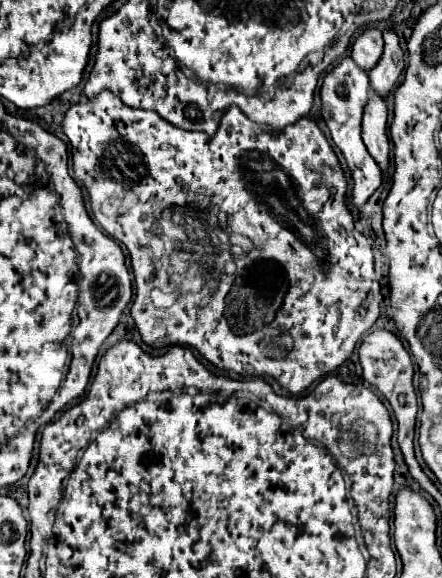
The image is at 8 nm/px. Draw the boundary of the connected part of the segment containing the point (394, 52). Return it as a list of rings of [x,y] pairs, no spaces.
[[[393,26],[383,30],[383,56],[379,58],[379,64],[369,70],[369,80],[375,92],[379,96],[387,96],[399,82],[399,76],[403,72],[403,50],[399,46],[399,36]]]

